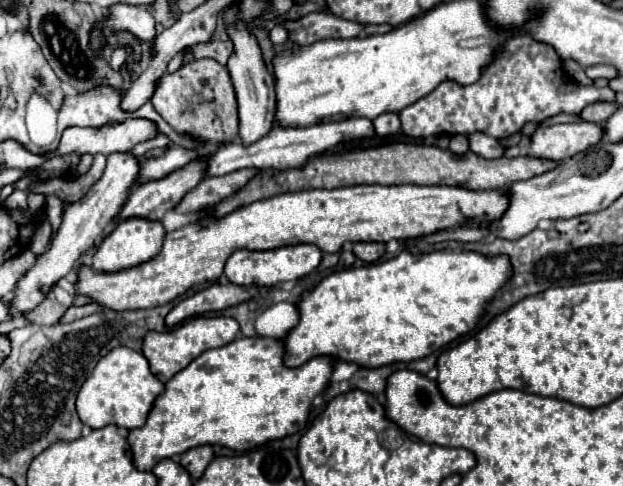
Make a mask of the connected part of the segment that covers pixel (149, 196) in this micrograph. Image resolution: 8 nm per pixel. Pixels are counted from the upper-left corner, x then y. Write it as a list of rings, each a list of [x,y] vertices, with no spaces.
[[[197,161],[197,165],[189,165],[189,169],[177,169],[177,173],[169,173],[161,181],[149,181],[141,185],[141,189],[133,189],[121,207],[117,221],[125,221],[129,217],[145,217],[149,221],[161,221],[163,215],[173,209],[193,185],[197,185],[205,177],[205,163]]]

